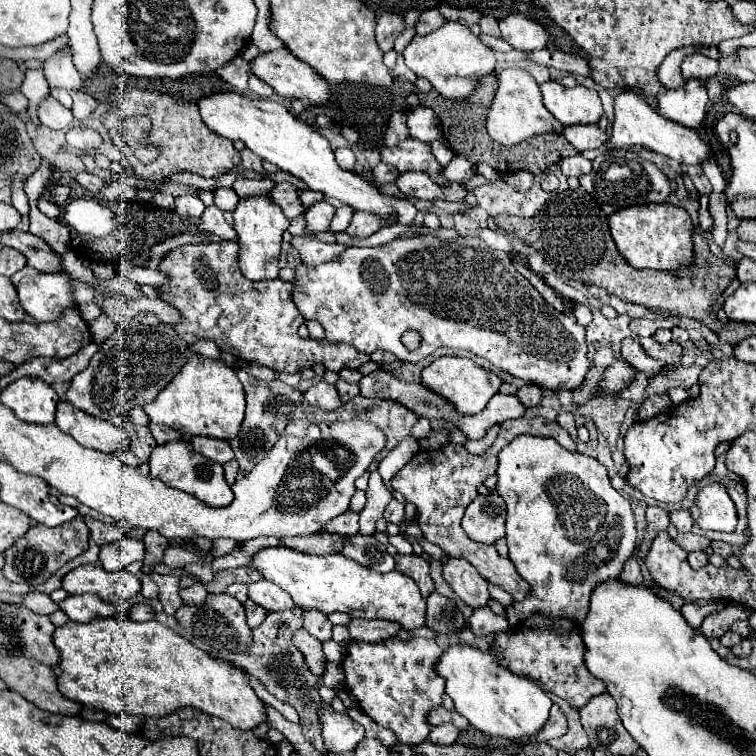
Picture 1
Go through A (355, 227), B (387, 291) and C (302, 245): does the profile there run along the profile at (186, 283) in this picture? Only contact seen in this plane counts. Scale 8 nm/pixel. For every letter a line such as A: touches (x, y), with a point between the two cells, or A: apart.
A: apart
B: touches (347, 345)
C: apart

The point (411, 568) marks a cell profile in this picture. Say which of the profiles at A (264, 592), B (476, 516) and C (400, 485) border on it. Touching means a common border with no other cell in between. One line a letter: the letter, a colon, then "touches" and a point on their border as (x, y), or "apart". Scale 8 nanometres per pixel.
A: apart
B: apart
C: apart

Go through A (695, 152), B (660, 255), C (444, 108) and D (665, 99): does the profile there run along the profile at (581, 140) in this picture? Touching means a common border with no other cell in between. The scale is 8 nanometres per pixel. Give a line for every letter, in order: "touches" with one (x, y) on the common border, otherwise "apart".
A: touches (594, 149)
B: apart
C: touches (569, 143)
D: apart

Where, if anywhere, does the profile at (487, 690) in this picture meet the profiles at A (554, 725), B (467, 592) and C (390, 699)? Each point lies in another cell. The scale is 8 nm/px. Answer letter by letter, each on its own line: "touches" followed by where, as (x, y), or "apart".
A: touches (546, 721)
B: apart
C: touches (440, 675)

